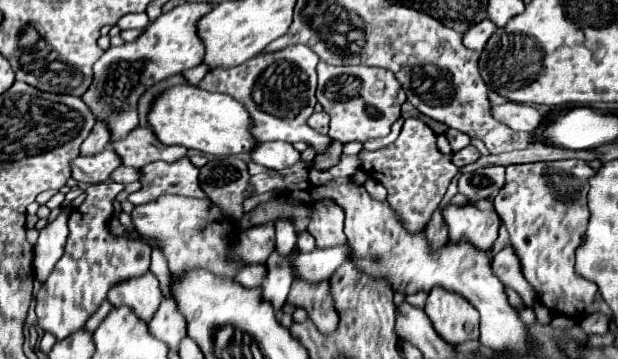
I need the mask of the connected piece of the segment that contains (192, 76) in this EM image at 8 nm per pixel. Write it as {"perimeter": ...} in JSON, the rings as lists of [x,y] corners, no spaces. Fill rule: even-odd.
{"perimeter":[[[201,63],[201,65],[197,65],[197,69],[187,69],[185,73],[181,73],[181,77],[183,77],[189,85],[197,85],[197,83],[205,77],[207,71],[209,71],[209,67],[207,67],[205,63]]]}

